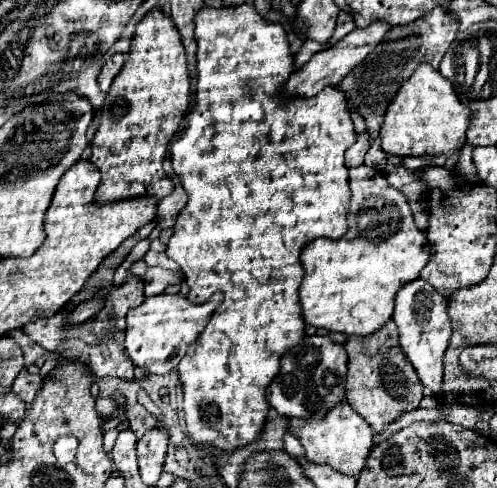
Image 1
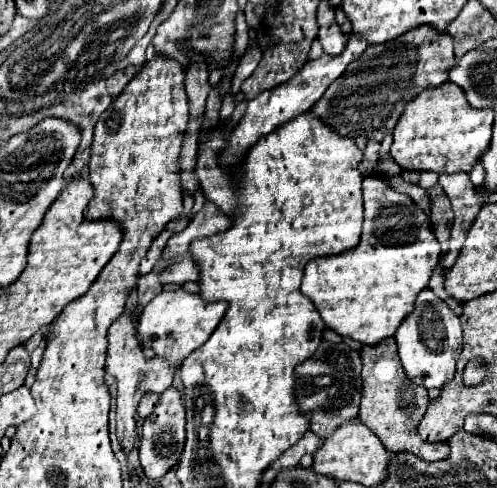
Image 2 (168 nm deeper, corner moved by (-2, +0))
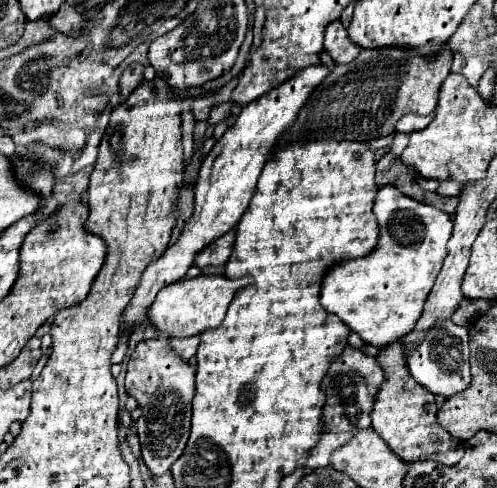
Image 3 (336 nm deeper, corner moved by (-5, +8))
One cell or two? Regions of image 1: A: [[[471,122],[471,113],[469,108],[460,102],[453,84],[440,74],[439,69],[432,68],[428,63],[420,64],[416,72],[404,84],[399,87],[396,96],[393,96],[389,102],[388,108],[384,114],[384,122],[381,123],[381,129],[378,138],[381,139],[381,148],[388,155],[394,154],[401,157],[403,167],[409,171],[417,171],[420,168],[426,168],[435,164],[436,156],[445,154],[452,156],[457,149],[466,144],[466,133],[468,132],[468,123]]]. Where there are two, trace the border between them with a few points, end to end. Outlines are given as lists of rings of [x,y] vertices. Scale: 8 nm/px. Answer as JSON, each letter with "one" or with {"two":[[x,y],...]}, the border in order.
{"A":{"two":[[401,157],[424,154],[430,154],[433,157]]}}

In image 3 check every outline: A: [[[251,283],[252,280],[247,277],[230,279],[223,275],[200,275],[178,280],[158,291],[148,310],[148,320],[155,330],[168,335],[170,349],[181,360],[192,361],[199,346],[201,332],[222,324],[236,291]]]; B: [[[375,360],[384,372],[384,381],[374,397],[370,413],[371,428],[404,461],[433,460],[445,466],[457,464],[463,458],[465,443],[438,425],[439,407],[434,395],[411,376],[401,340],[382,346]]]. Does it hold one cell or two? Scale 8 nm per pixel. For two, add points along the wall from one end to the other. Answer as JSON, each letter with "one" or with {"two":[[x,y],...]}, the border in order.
{"A":{"two":[[198,335],[184,338],[170,340]]},"B":"one"}

